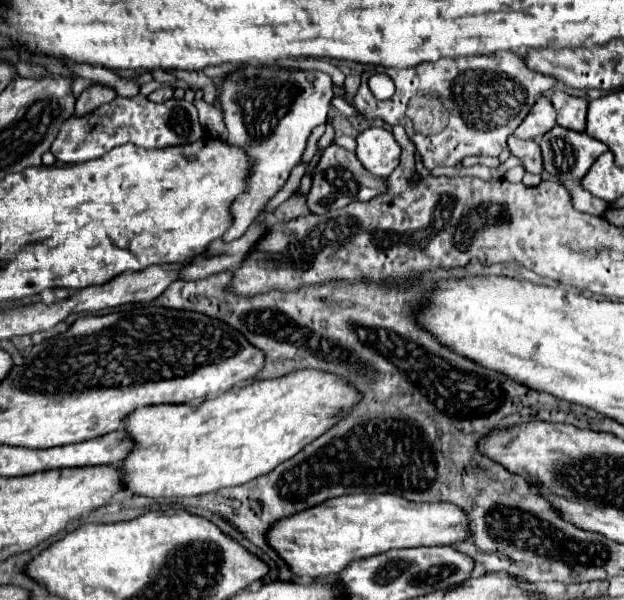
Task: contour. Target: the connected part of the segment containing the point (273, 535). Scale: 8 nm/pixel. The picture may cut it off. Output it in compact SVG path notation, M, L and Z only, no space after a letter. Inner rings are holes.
M355 494L355 496L337 496L317 504L315 508L307 508L295 516L277 520L267 530L267 544L285 560L289 570L295 576L323 578L337 576L351 560L369 558L375 554L383 554L393 548L413 548L413 546L433 546L433 544L457 544L467 538L469 522L461 508L453 504L415 504L395 494Z

